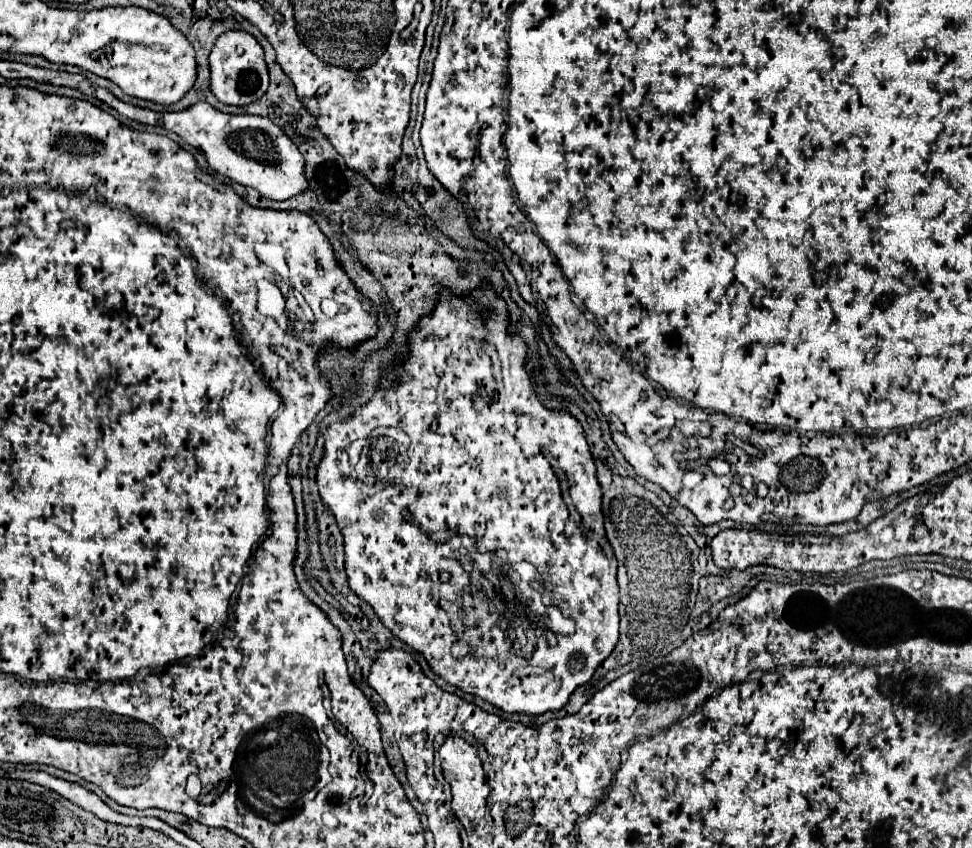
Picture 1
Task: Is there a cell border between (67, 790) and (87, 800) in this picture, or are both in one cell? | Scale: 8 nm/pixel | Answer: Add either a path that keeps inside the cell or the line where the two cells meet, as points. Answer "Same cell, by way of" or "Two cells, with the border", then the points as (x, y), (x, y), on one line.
Same cell, by way of (77, 792)

